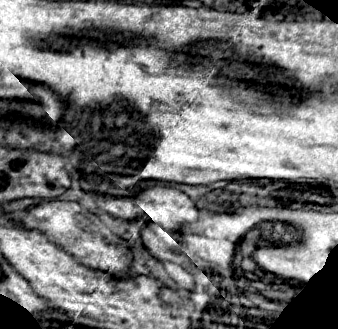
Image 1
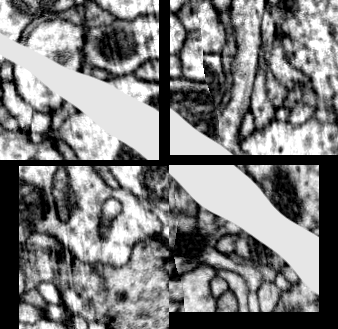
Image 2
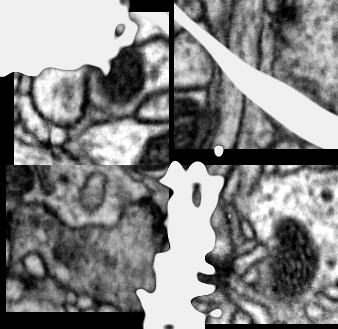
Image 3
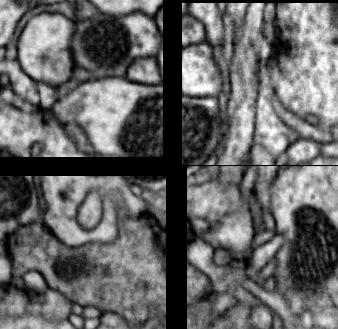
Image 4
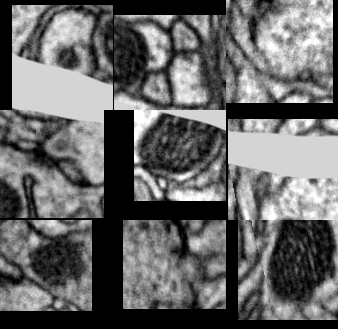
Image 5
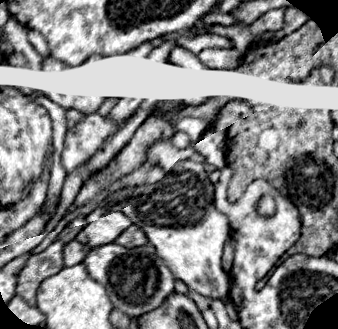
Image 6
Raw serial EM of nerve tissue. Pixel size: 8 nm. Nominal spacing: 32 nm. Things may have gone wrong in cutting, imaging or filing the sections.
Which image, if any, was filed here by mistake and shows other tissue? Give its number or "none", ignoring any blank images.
1

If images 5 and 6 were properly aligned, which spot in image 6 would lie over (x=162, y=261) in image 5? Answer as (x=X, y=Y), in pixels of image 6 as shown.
(x=261, y=122)

